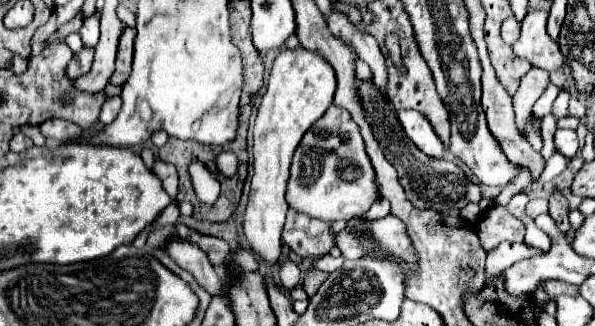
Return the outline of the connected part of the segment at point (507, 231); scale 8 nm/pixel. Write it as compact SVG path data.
M493 206L481 214L477 224L477 236L485 250L495 248L499 242L523 242L525 224L505 212L501 206Z

